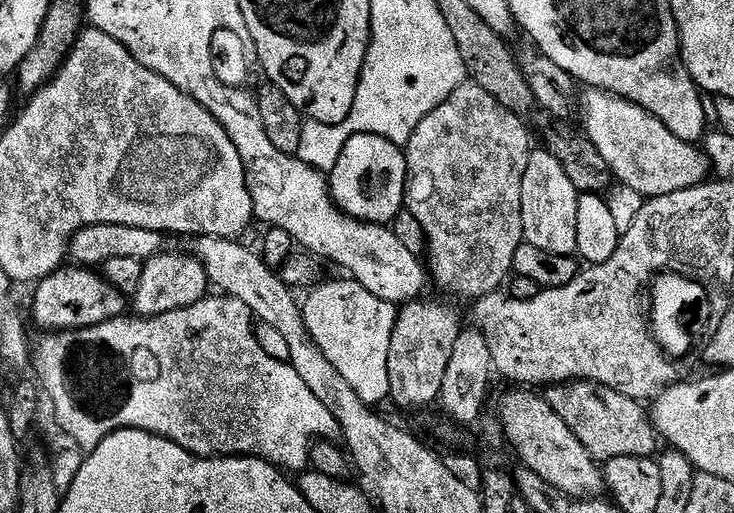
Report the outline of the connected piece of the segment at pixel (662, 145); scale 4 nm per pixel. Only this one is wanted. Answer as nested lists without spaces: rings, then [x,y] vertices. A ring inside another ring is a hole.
[[[599,90],[585,91],[582,96],[582,112],[584,108],[584,125],[582,131],[585,136],[594,142],[599,154],[601,154],[606,166],[611,170],[613,177],[623,187],[634,190],[642,197],[665,196],[674,194],[678,190],[690,190],[705,183],[710,176],[710,161],[697,145],[687,144],[678,134],[670,134],[654,114],[642,110],[634,102],[624,100],[620,96],[612,96],[609,92]]]

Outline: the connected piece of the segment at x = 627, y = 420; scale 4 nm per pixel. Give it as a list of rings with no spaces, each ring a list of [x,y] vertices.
[[[589,380],[554,384],[547,389],[546,399],[554,414],[574,430],[574,438],[586,446],[597,462],[627,456],[655,457],[661,447],[662,441],[656,435],[649,409],[641,401],[626,398],[626,394],[618,394],[618,390],[610,390],[604,384],[592,384]]]

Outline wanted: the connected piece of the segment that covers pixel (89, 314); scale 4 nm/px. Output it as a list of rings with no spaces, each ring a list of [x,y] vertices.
[[[61,266],[35,285],[32,296],[32,316],[44,330],[66,332],[70,328],[89,328],[102,322],[119,320],[125,315],[126,297],[114,285],[104,280],[99,271],[83,266]]]

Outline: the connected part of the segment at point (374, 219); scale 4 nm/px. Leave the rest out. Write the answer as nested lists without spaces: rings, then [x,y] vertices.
[[[354,134],[354,138],[346,142],[327,182],[332,200],[341,212],[367,224],[388,226],[406,204],[404,190],[408,186],[408,157],[401,145],[378,134]]]

